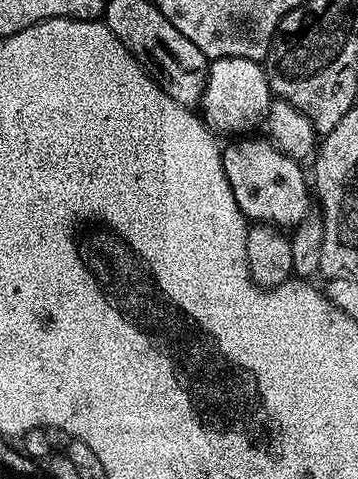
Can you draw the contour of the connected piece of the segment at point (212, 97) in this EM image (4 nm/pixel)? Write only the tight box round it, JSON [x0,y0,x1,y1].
[203,57,269,135]

